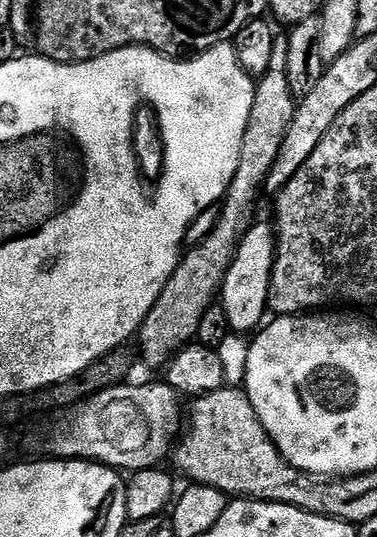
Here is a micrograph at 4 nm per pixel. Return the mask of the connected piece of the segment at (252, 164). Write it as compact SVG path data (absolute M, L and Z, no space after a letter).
M272 67L264 77L258 78L253 111L249 111L245 139L241 139L237 171L229 183L227 196L218 206L216 225L203 241L186 250L179 266L165 283L157 303L153 303L149 315L145 315L139 325L139 353L149 368L162 370L180 349L198 338L201 319L220 296L223 280L239 249L240 239L256 224L255 204L259 201L259 192L264 192L273 159L277 159L277 151L281 151L281 143L285 143L285 131L289 123L293 123L296 104L297 98L291 93L286 68Z

